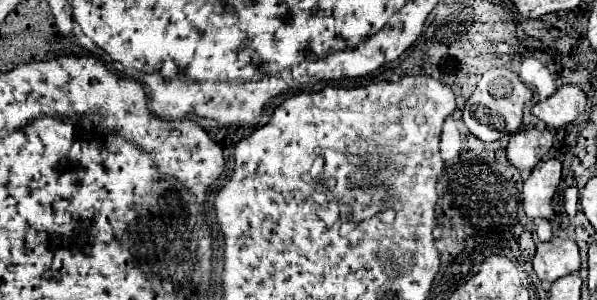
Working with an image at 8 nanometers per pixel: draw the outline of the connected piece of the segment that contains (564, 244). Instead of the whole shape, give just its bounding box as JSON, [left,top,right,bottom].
[532,237,580,281]

